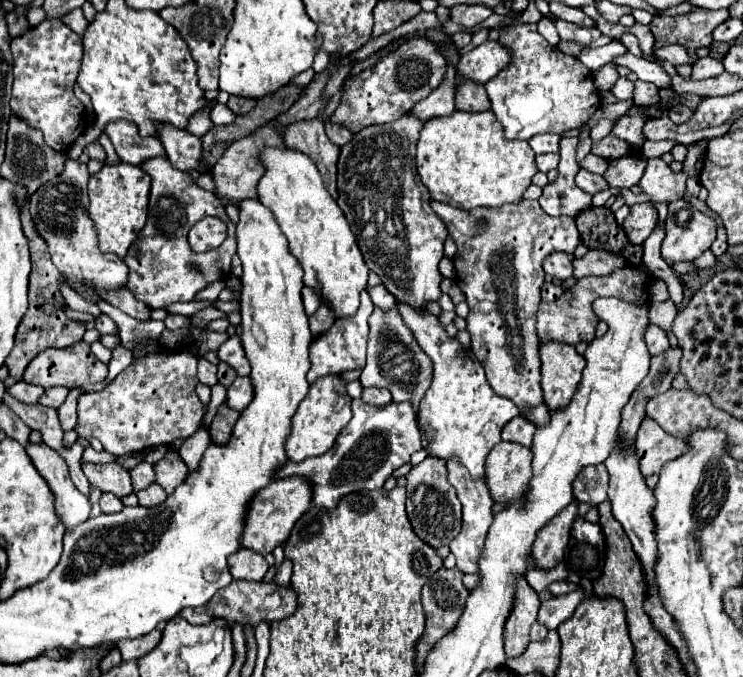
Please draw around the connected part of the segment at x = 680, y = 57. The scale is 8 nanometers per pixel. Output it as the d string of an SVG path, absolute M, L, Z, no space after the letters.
M666 46L666 48L660 48L656 52L656 56L672 62L674 66L678 66L678 64L694 64L696 62L694 58L688 56L688 52L686 52L684 46Z

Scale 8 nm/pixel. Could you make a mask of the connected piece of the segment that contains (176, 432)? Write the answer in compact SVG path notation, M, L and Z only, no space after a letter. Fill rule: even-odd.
M188 346L136 356L104 390L78 396L78 436L98 438L104 450L114 456L170 446L176 438L190 438L204 418L204 408L196 396L196 366L198 356Z

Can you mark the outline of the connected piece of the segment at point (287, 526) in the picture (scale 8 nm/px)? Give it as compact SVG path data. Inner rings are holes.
M298 476L276 480L270 486L258 490L258 494L250 500L246 530L242 532L242 546L262 556L272 552L278 544L282 544L290 536L290 530L294 528L296 520L310 508L310 500L312 500L312 486L306 478Z

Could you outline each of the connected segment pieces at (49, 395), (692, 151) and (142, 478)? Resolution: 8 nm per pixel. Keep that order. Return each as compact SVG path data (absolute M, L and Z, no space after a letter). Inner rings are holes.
M58 386L58 388L48 388L48 390L42 394L42 398L38 400L38 404L50 406L50 408L60 408L62 402L64 402L64 398L66 398L66 394L68 394L68 390L62 388L62 386Z
M703 140L691 143L687 146L687 156L683 162L683 170L689 178L696 178L699 174L694 169L696 162L705 155L707 143Z
M138 464L134 470L130 470L130 474L132 474L134 494L154 482L154 466L152 464Z

